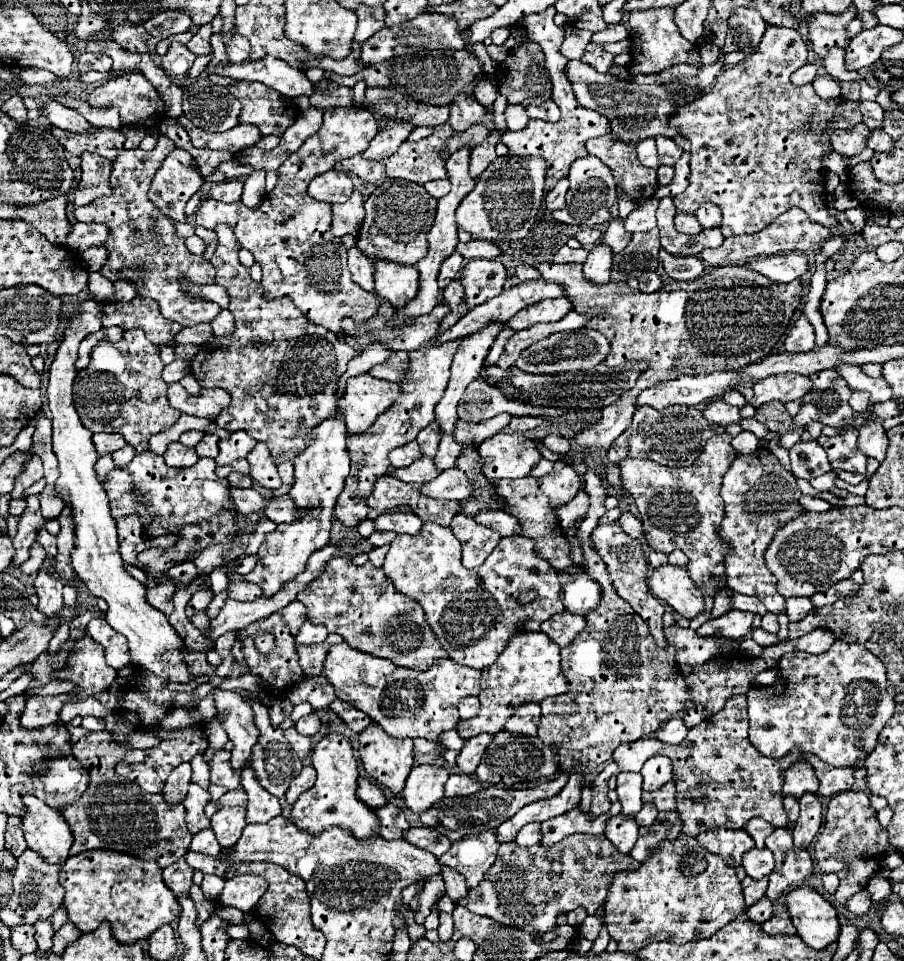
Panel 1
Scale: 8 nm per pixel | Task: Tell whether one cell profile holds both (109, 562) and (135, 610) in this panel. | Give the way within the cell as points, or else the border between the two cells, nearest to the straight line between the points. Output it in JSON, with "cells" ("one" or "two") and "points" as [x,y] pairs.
{"cells":"one","points":[[120,587]]}

